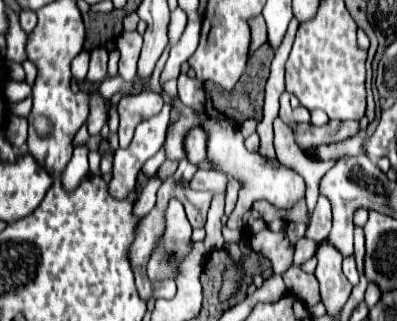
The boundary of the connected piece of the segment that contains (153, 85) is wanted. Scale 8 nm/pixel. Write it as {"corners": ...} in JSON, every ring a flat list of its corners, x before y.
{"corners":[[167,45,167,47,165,47,165,51,163,51,163,57,157,61,157,67,155,67,155,71,153,71,153,79,151,79,151,83,149,83,149,89,157,91,157,93,161,93,161,89,159,89,159,75,161,75,161,71,163,71,163,65,165,65,165,61,167,61,169,49,171,49,171,45]]}

